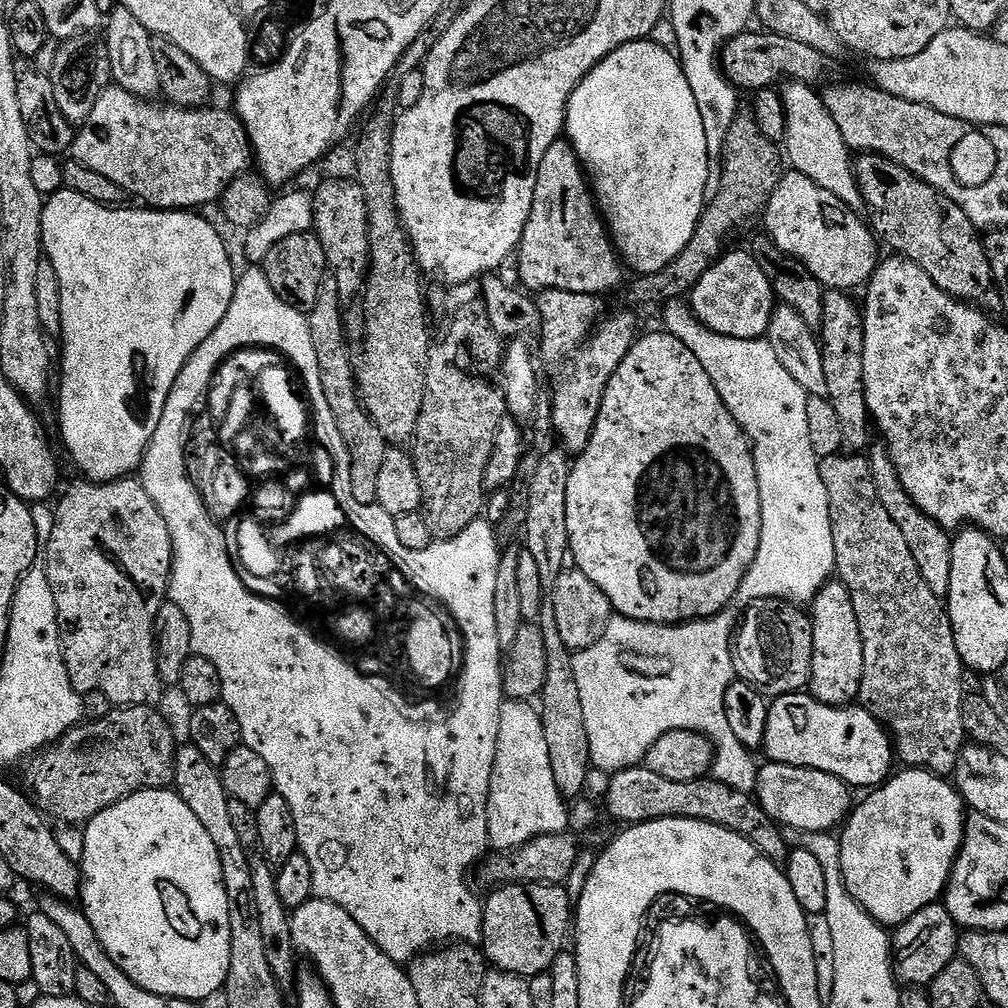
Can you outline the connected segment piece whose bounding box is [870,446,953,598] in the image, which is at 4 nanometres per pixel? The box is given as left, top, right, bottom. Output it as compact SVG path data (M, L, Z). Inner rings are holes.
M873 447L870 452L874 490L878 490L878 498L886 510L886 514L890 514L890 518L894 518L894 526L898 526L898 530L902 530L902 538L906 538L906 546L910 546L910 554L914 554L914 562L918 562L918 570L922 574L926 586L930 586L930 590L934 590L936 596L947 597L950 590L953 537L947 529L938 526L925 512L918 510L918 506L910 498L910 494L906 494L906 490L902 486L902 478L898 478L898 470L888 456L887 447L879 447Z

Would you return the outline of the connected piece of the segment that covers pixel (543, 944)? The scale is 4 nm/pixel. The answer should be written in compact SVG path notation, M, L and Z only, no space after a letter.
M506 884L497 887L483 901L482 951L485 960L495 971L531 978L547 973L554 958L565 951L574 928L574 900L568 897L567 887L558 884Z

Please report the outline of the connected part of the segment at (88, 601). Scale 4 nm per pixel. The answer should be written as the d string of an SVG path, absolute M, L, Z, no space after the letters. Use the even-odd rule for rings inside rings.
M87 478L77 481L64 497L59 497L60 505L54 508L56 521L46 541L46 571L50 590L54 590L60 648L64 652L68 677L76 692L101 692L114 706L159 705L160 695L166 692L156 661L156 615L161 601L148 600L143 586L130 573L123 572L112 556L132 556L132 572L136 576L142 575L144 568L171 569L172 535L139 479L125 478L110 484L97 484Z

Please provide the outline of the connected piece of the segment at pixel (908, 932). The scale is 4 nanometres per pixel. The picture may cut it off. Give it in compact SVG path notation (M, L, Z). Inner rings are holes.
M937 902L918 910L914 918L895 929L890 940L897 981L904 986L930 986L934 978L938 978L938 974L942 974L942 970L957 959L960 938L958 926L944 909L943 903Z

